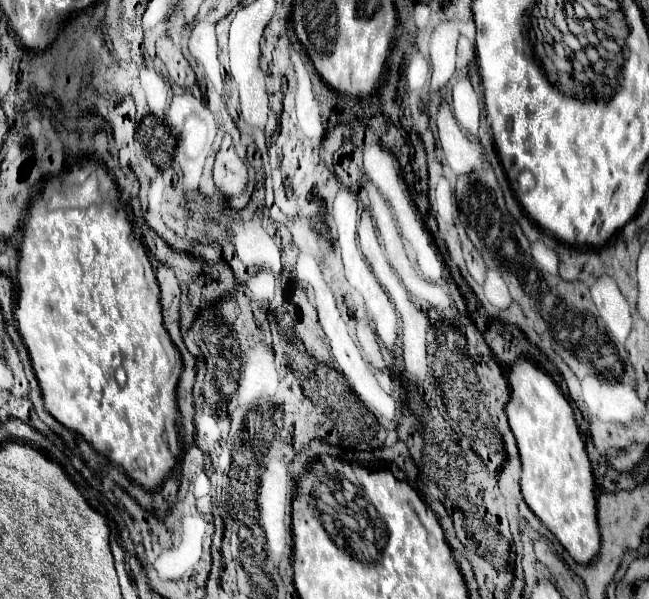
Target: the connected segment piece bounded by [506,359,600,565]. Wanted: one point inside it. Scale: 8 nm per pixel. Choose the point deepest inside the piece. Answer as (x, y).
(557, 483)

